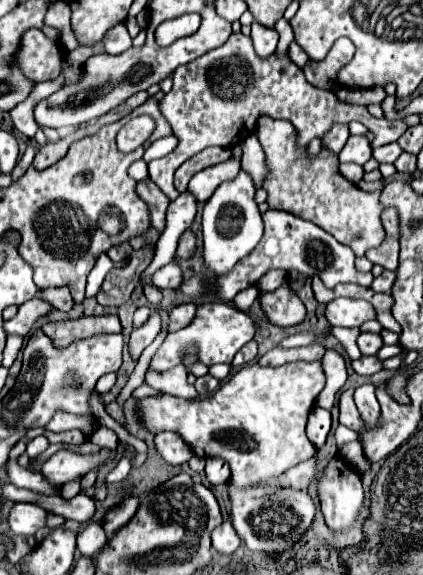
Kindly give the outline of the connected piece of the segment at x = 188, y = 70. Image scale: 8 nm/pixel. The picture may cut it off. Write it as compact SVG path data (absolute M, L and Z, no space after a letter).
M242 32L232 34L226 44L220 48L206 52L204 56L192 60L174 70L172 74L174 86L172 90L160 100L160 112L168 120L172 134L178 138L178 146L172 154L152 160L150 180L170 198L174 200L180 192L174 188L174 172L176 168L198 154L208 146L222 146L232 148L242 144L246 136L254 134L256 122L260 116L280 118L294 124L300 146L308 146L310 140L322 138L328 128L336 122L362 122L372 134L372 148L396 142L404 132L406 124L402 120L386 120L386 118L372 118L366 106L348 106L338 102L338 98L330 90L320 90L310 86L304 78L304 72L290 60L290 58L268 58L260 60L254 52L254 44L250 36Z

